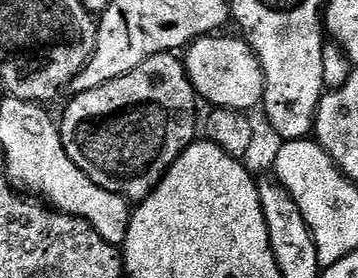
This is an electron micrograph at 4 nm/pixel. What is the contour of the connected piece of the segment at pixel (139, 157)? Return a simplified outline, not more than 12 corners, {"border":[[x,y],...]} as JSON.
{"border":[[174,52],[60,114],[88,180],[143,202],[200,134]]}

